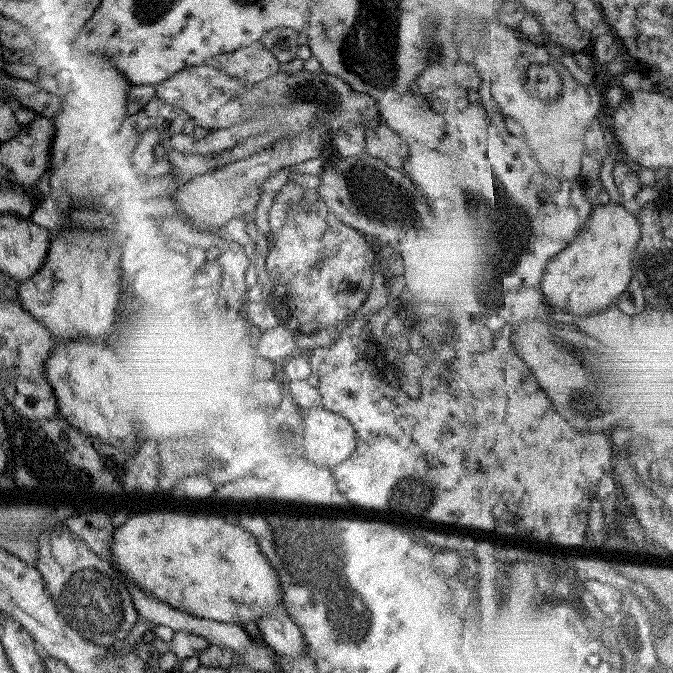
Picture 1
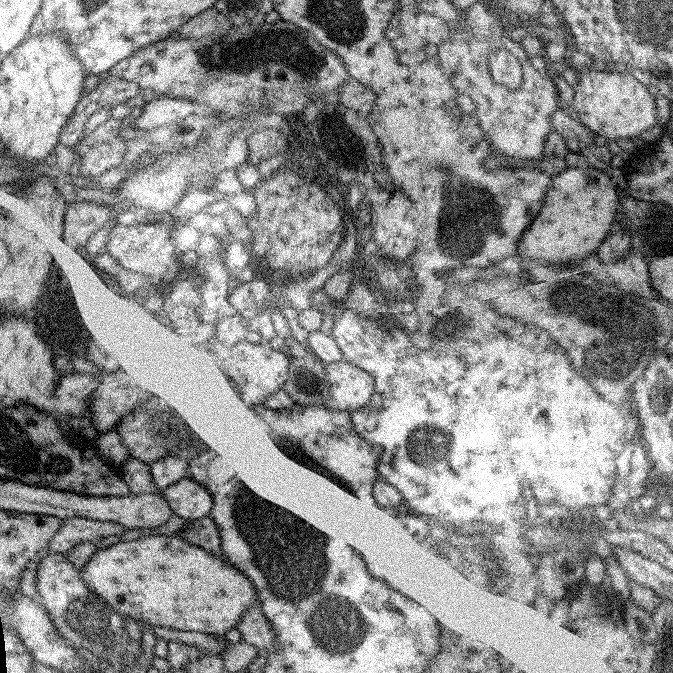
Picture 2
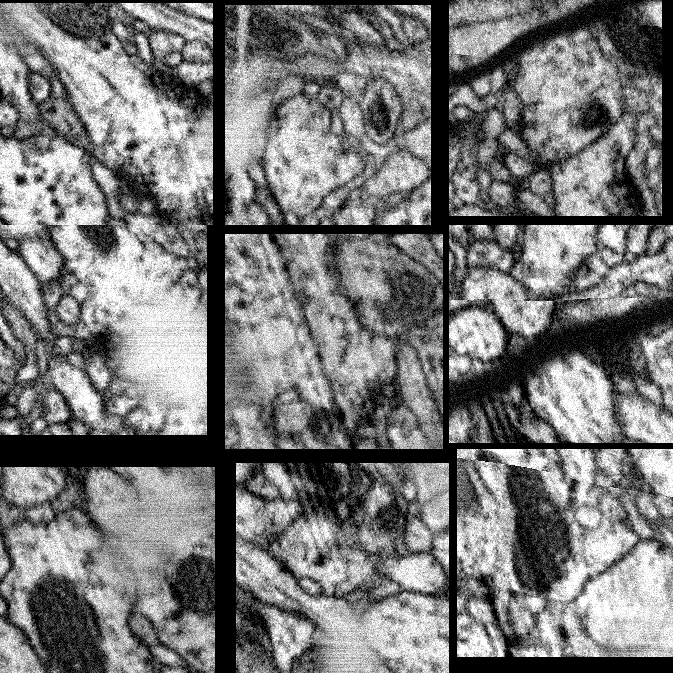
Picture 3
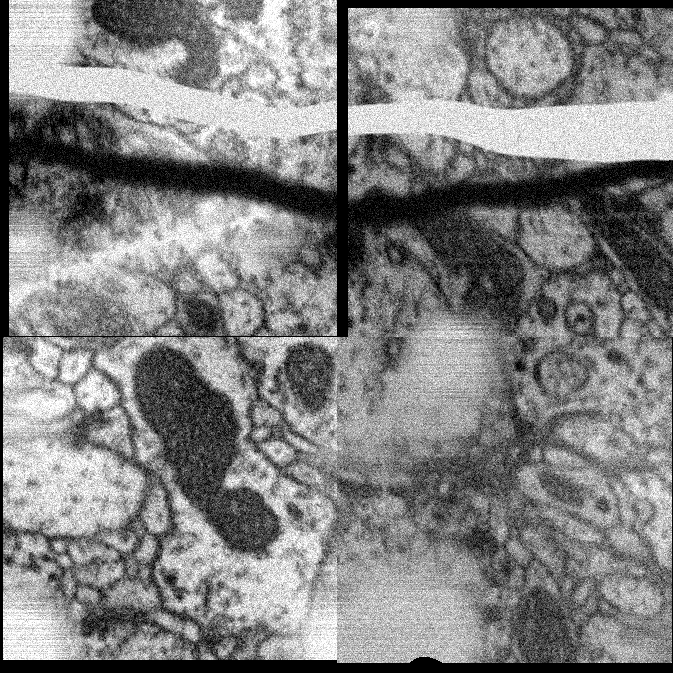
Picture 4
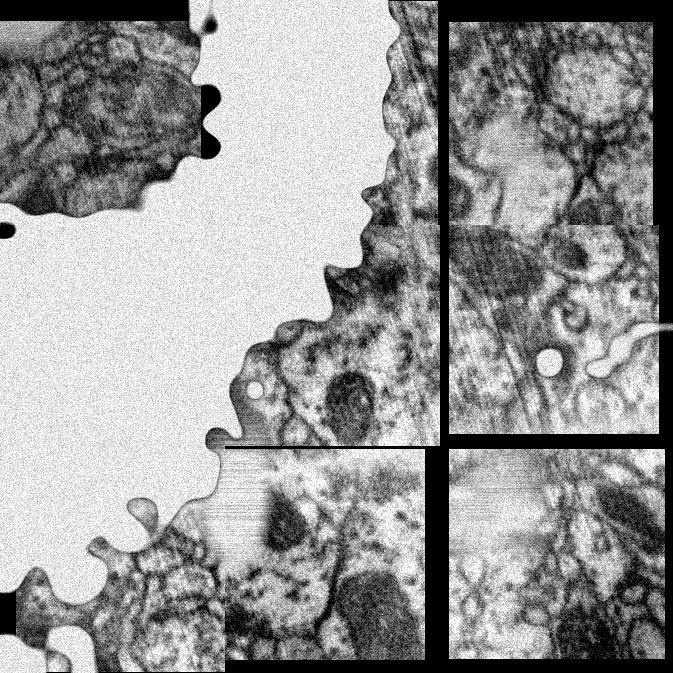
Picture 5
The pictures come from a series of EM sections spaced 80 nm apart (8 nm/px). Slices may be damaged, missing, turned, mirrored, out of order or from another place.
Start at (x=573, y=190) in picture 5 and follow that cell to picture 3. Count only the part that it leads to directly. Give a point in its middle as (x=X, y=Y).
(x=625, y=609)

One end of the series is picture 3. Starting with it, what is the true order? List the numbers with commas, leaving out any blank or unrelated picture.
3, 1, 2, 4, 5

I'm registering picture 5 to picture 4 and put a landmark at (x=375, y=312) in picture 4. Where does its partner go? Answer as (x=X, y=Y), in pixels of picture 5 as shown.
(x=411, y=328)

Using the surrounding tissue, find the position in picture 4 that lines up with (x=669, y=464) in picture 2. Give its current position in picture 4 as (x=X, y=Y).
(x=538, y=406)

